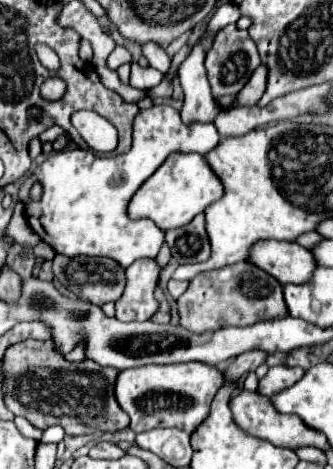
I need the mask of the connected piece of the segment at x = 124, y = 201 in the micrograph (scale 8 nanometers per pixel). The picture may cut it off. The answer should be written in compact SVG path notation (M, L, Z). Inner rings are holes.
M154 105L152 109L144 109L136 115L134 119L134 133L132 133L132 149L120 155L108 155L108 157L98 157L93 151L80 149L72 151L60 151L54 153L50 159L46 159L32 177L26 179L26 183L20 189L18 199L26 207L28 223L30 227L40 235L42 241L46 241L56 253L62 255L90 255L90 257L110 257L118 261L122 267L128 267L140 257L156 257L158 249L164 243L164 233L156 227L154 221L150 219L130 219L128 217L128 203L134 197L134 193L140 189L140 185L162 165L162 161L168 157L168 153L180 151L196 151L206 155L206 151L212 151L220 143L220 135L214 127L214 123L192 123L184 125L180 121L180 113L172 109L170 105ZM34 181L40 181L44 185L44 193L40 201L30 201L28 199L28 189Z

